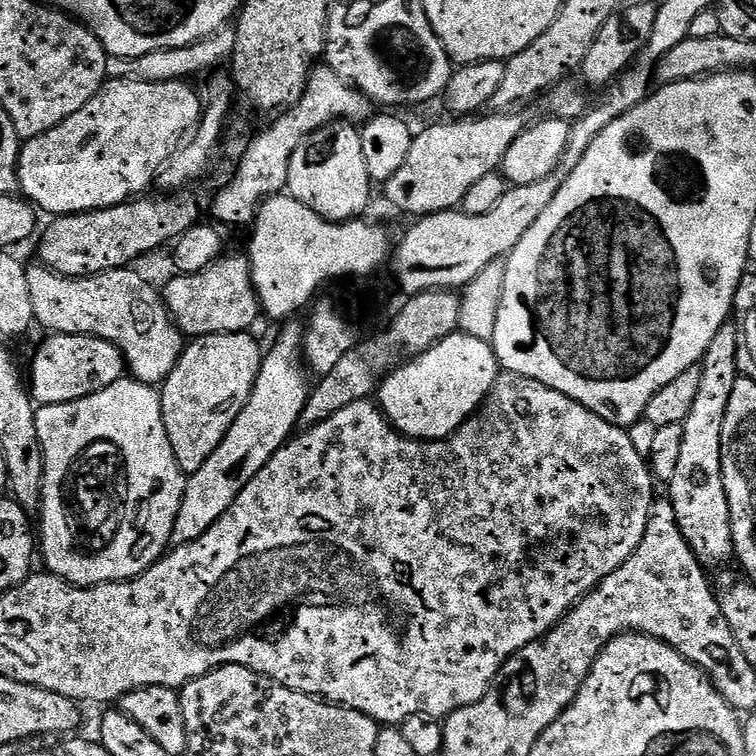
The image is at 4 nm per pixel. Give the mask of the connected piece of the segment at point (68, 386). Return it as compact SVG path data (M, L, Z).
M58 332L47 337L40 344L36 352L36 388L34 384L34 396L41 405L65 404L86 398L98 390L106 390L106 386L114 386L126 372L124 353L111 344L109 340L103 340L97 336L80 336L79 334L66 334Z

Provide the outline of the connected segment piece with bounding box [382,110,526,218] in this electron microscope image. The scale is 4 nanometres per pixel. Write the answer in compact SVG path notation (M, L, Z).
M492 110L487 114L473 114L467 118L448 118L445 124L432 124L425 132L417 131L412 137L410 154L402 168L389 180L383 181L384 196L400 212L409 212L412 218L433 216L436 212L455 209L466 198L466 190L474 186L486 174L497 171L503 165L506 150L522 134L526 120L516 110Z

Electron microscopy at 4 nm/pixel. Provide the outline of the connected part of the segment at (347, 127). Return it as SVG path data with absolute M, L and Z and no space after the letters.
M333 122L323 124L317 132L311 132L298 150L294 150L294 158L290 158L290 174L288 175L287 195L293 196L298 202L310 206L314 214L324 220L343 222L354 220L365 215L368 203L372 200L374 181L366 170L366 157L362 151L360 128L352 122Z

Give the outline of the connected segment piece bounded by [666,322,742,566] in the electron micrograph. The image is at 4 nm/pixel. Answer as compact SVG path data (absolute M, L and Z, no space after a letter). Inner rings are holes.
M724 323L714 334L714 340L706 350L700 373L702 382L698 385L698 394L690 406L690 414L684 419L682 434L682 455L678 457L678 467L674 478L667 481L667 499L672 501L678 526L692 547L692 552L705 566L724 564L734 556L732 547L732 527L730 526L730 506L726 498L726 486L722 478L722 422L726 422L726 406L730 402L730 393L734 382L741 379L738 366L738 346L740 334L737 325Z

